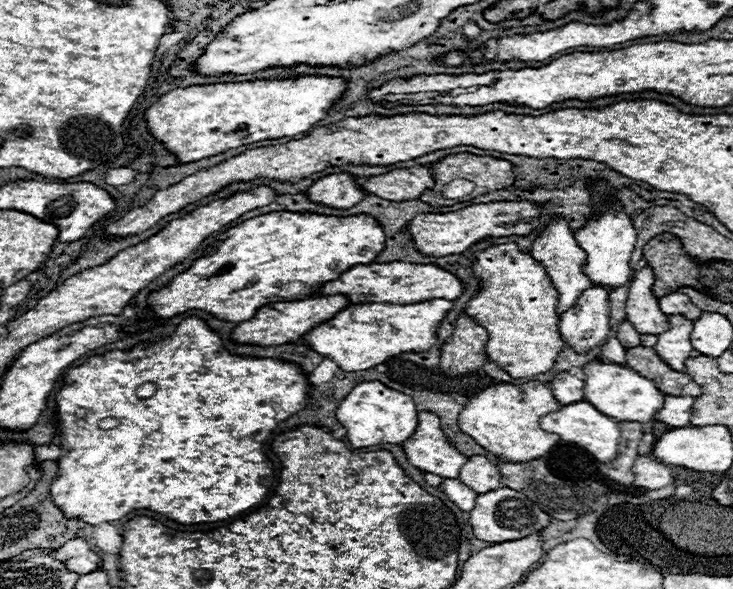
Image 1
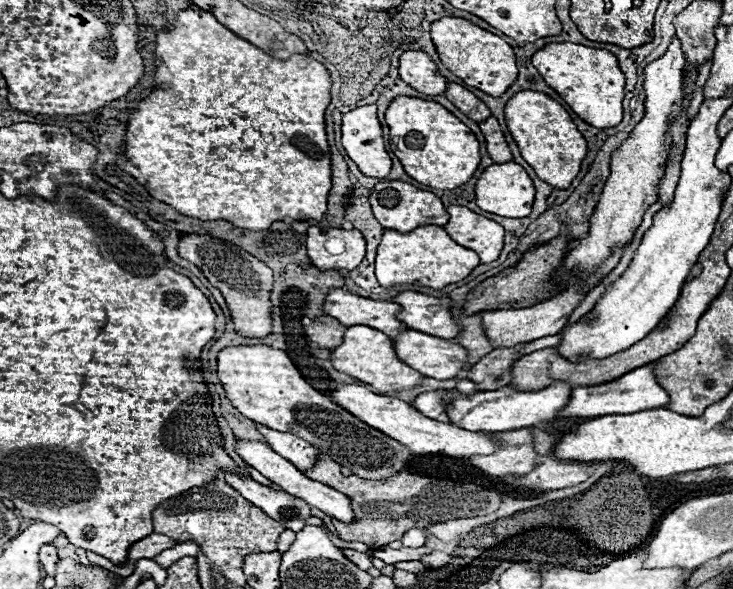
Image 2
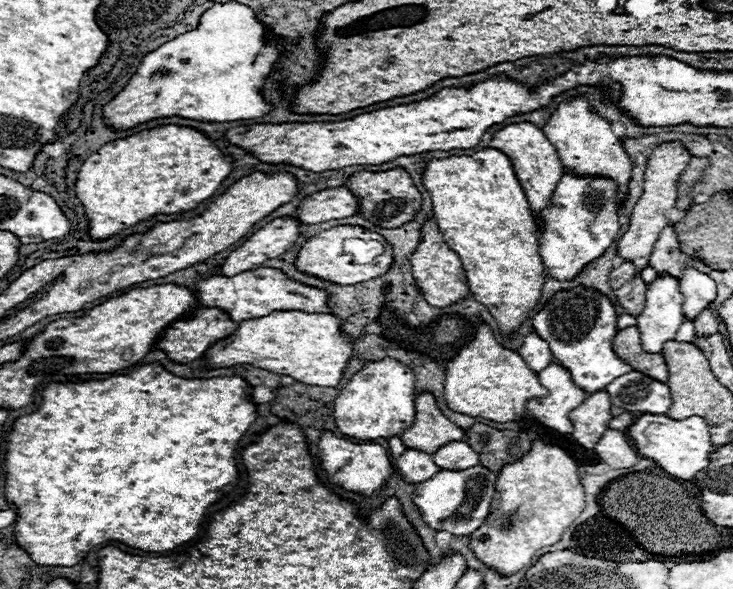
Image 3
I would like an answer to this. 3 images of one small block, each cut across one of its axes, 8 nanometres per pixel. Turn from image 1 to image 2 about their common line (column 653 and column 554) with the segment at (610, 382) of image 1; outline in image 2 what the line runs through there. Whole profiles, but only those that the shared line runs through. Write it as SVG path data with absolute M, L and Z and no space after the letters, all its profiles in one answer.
M554 382L536 392L520 392L512 386L506 386L500 390L478 392L474 396L460 396L450 406L446 406L446 412L452 424L472 432L520 430L520 428L532 428L538 424L550 424L552 420L556 420L558 412L570 402L570 392L572 392L572 386L568 382Z

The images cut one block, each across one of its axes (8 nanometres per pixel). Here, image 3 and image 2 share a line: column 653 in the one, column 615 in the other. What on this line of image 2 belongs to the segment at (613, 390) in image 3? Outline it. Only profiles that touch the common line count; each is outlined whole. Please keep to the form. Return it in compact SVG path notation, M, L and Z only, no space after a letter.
M654 364L640 366L616 380L596 384L596 386L578 386L572 390L570 404L560 412L566 418L596 418L602 414L634 414L640 410L660 408L668 404L668 392L658 384L654 376Z

